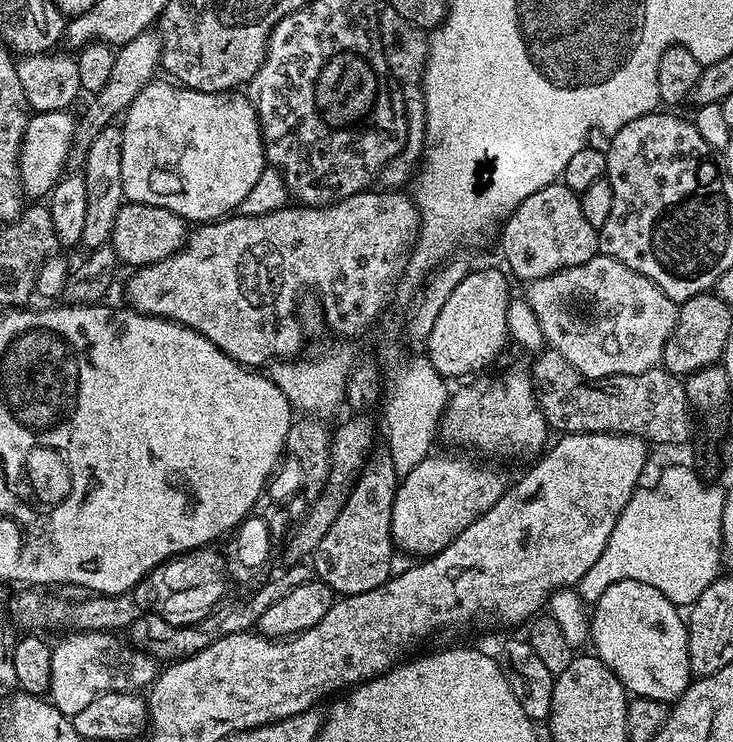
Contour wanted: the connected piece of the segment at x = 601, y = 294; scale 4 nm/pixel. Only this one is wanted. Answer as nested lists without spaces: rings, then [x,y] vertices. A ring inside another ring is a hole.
[[[598,254],[582,266],[531,281],[527,288],[526,299],[538,314],[547,347],[562,354],[587,380],[642,374],[663,361],[664,347],[676,325],[677,301],[622,262]]]

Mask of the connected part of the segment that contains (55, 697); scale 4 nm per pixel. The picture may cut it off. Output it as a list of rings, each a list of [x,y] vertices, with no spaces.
[[[76,630],[52,649],[47,695],[57,710],[71,718],[78,714],[78,710],[82,710],[102,694],[139,693],[147,689],[157,675],[157,661],[127,639],[111,632]]]

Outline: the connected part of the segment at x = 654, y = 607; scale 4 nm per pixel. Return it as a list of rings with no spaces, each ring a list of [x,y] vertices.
[[[614,582],[614,586],[606,586],[602,598],[595,600],[590,608],[591,651],[619,678],[625,692],[632,696],[675,702],[694,679],[688,653],[688,626],[680,612],[681,609],[672,604],[662,590],[646,586],[646,582]]]

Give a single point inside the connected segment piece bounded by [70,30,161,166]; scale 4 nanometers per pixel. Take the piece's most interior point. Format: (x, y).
(137, 63)

